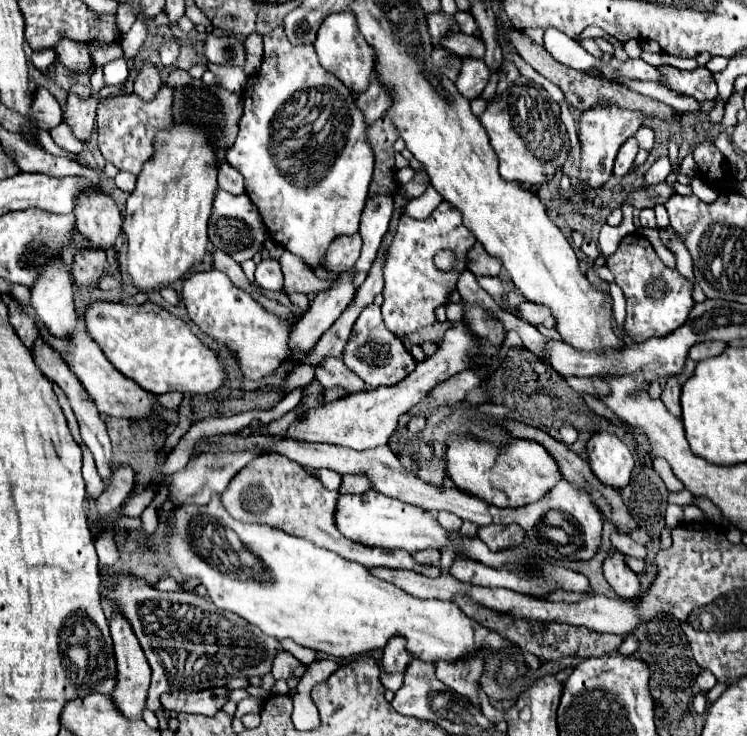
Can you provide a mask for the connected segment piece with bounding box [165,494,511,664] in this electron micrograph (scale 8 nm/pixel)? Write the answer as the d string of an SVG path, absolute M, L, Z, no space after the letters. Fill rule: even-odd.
M213 494L207 506L181 504L173 508L167 522L165 542L171 568L183 578L197 578L199 584L207 588L207 596L217 608L245 618L267 636L277 640L291 638L305 648L319 650L335 658L349 658L383 648L389 638L397 634L407 638L407 650L411 656L431 664L437 660L459 660L469 650L503 650L511 644L499 634L489 634L489 630L477 626L477 622L467 618L453 602L415 598L395 584L373 576L365 566L327 548L313 546L313 542L305 538L291 536L267 524L235 520L221 504L219 494ZM197 516L213 518L221 526L233 530L243 546L263 562L267 576L263 580L233 578L227 570L209 564L191 546L189 528Z

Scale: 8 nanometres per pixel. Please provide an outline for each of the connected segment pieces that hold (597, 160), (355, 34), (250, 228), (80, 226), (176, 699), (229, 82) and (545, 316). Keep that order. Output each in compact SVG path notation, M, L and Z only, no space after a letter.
M597 104L593 108L587 108L581 112L579 118L579 142L581 142L581 174L579 178L585 180L589 186L599 188L603 186L613 168L613 160L617 156L617 150L621 144L635 136L635 132L641 128L645 120L645 114L639 110L623 110L619 106L607 106L607 104Z
M349 10L337 12L337 14L331 14L329 18L325 18L325 22L321 24L321 28L317 32L315 50L317 50L321 66L325 70L329 70L331 74L335 74L339 80L343 80L345 86L349 86L355 94L359 94L361 90L365 90L365 86L369 86L377 54L375 54L375 48L371 44L367 44L367 40L359 34L353 12L349 12Z
M219 188L215 192L213 212L209 218L209 240L211 240L211 244L241 264L241 262L245 262L257 254L257 250L263 246L265 238L267 238L267 228L261 222L261 214L259 214L257 206L253 206L251 198L247 194L233 196L233 194Z
M81 198L81 202L77 202L75 218L77 230L89 240L91 248L109 250L115 244L117 236L121 234L121 212L113 202L113 198Z
M209 688L201 692L167 692L161 696L161 704L169 712L189 712L213 716L229 700L229 690Z
M207 64L207 68L217 76L217 82L219 86L223 86L225 90L231 90L231 92L239 92L243 90L245 82L247 82L247 76L243 70L233 70L233 66L213 66L213 64Z
M521 302L517 306L517 316L533 326L545 326L545 328L553 328L553 316L549 314L549 310L545 310L545 306L537 306L531 302Z

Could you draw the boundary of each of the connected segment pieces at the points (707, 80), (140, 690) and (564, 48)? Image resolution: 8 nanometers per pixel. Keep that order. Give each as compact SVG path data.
M661 66L659 68L667 86L681 94L689 94L695 100L715 100L717 98L717 84L713 74L707 68L697 68L697 70L679 70L675 66Z
M113 612L111 616L111 636L113 636L113 648L115 648L115 658L117 658L117 690L113 690L111 698L117 702L117 708L129 716L129 718L141 718L141 712L145 708L145 698L151 682L151 668L149 662L141 650L141 644L129 626L129 620L121 612Z
M547 28L545 30L545 48L549 54L553 54L555 60L563 62L565 66L571 66L575 70L589 70L589 68L597 68L599 74L603 78L617 78L617 64L615 62L603 62L601 58L591 56L589 52L585 52L579 42L575 42L573 38L569 38L567 34L563 34L557 28Z

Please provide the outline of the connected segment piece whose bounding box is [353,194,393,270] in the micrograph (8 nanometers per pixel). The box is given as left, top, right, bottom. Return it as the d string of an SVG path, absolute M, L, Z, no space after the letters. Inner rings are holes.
M375 194L369 198L363 216L361 216L361 228L359 234L363 238L363 250L353 266L355 270L369 270L375 256L377 248L389 228L389 220L393 214L393 196L389 194Z

